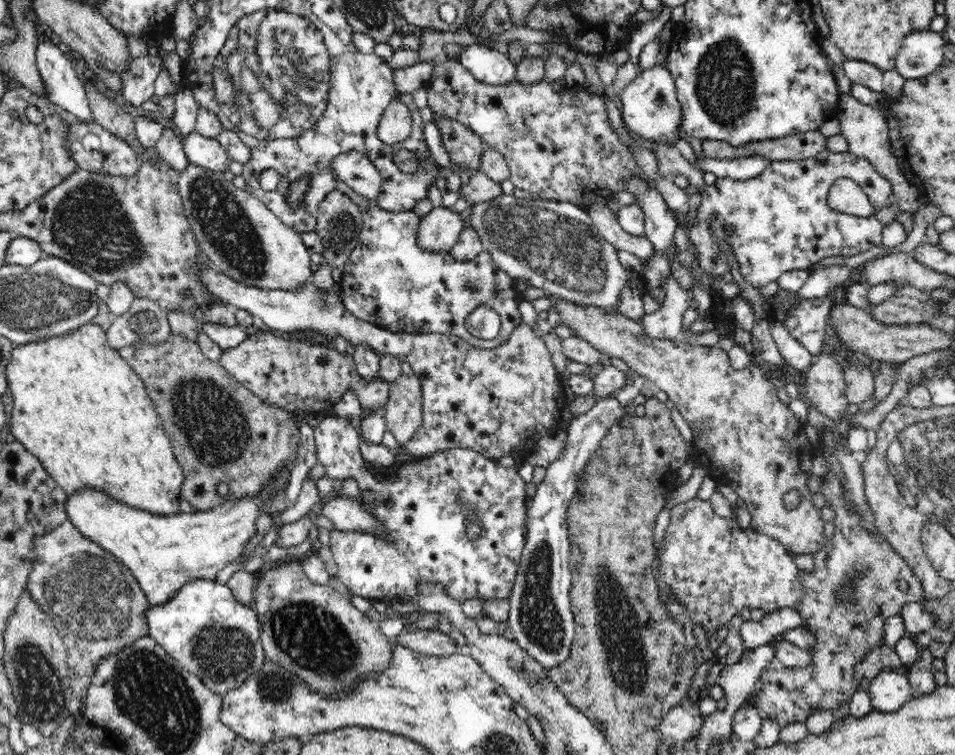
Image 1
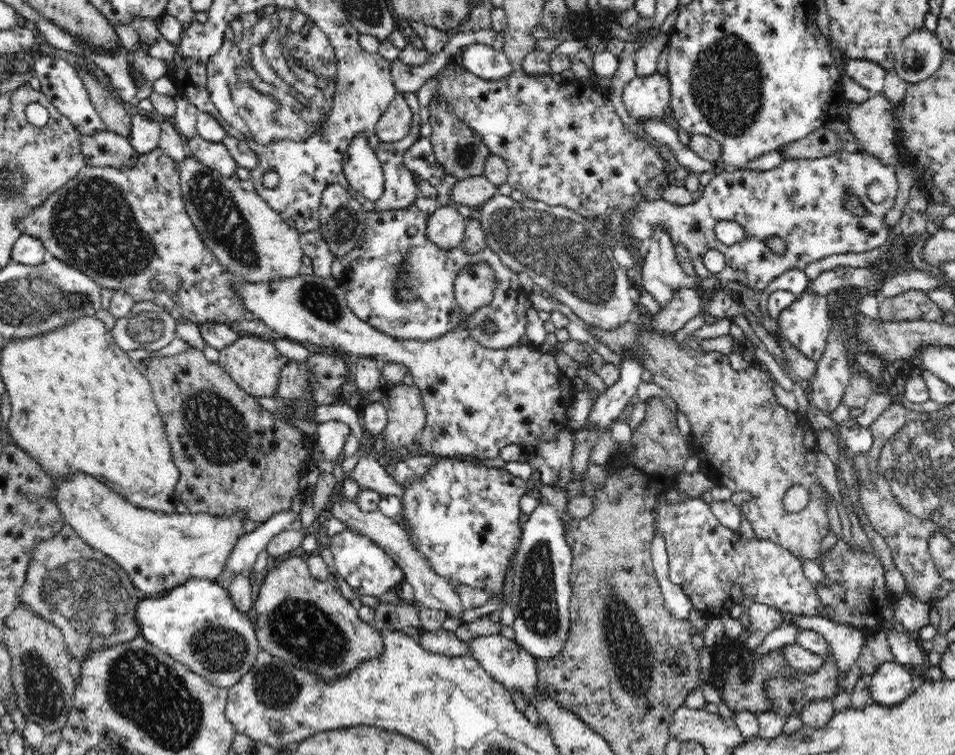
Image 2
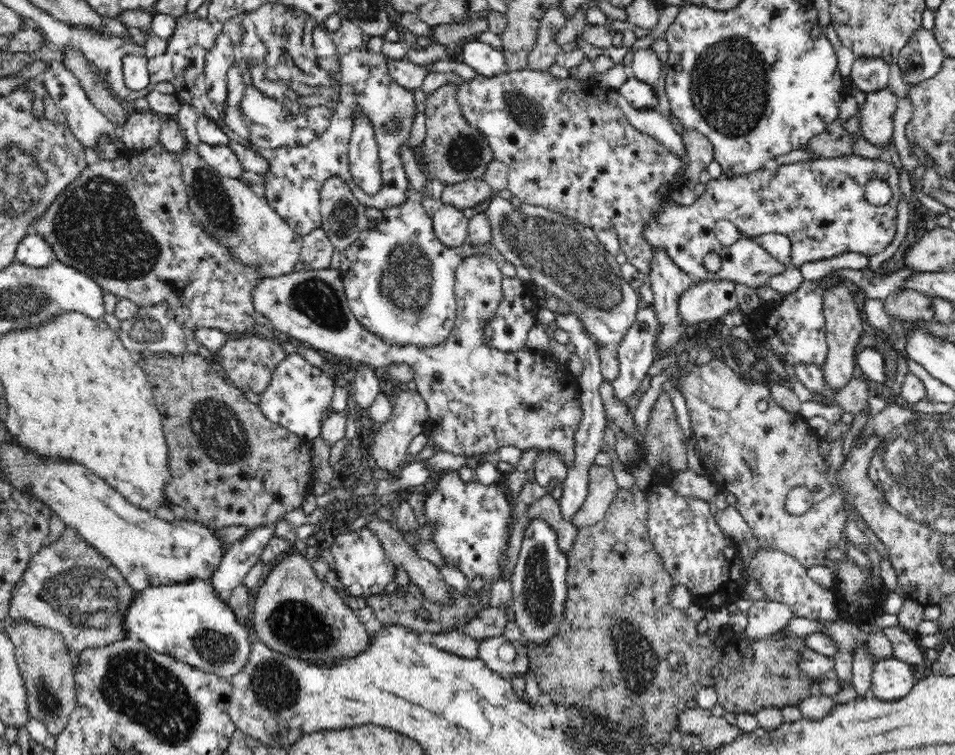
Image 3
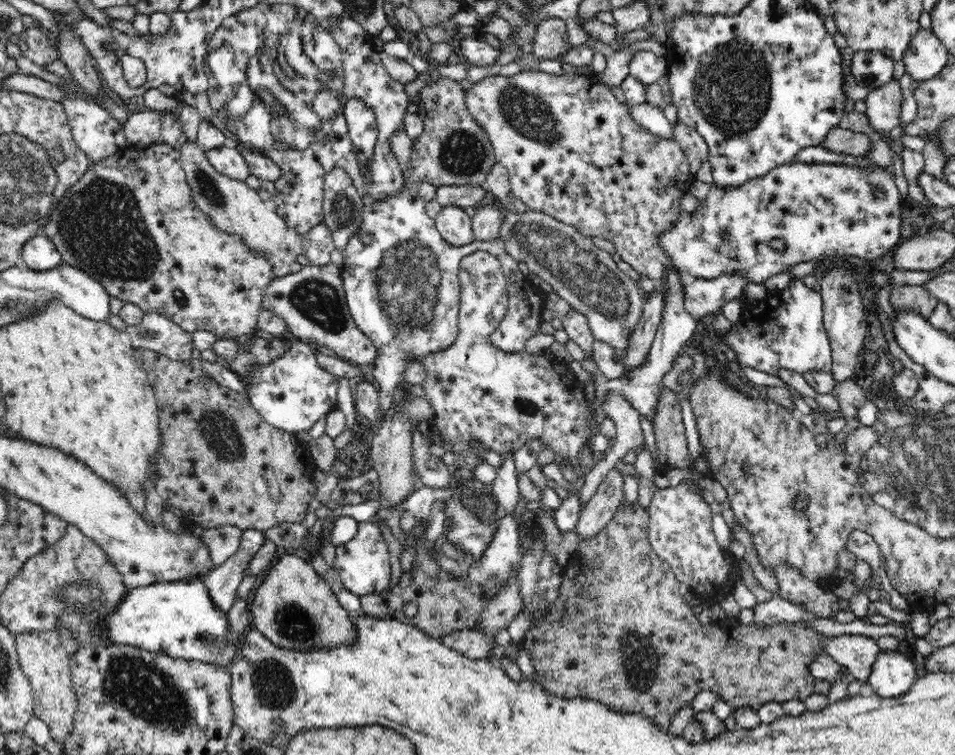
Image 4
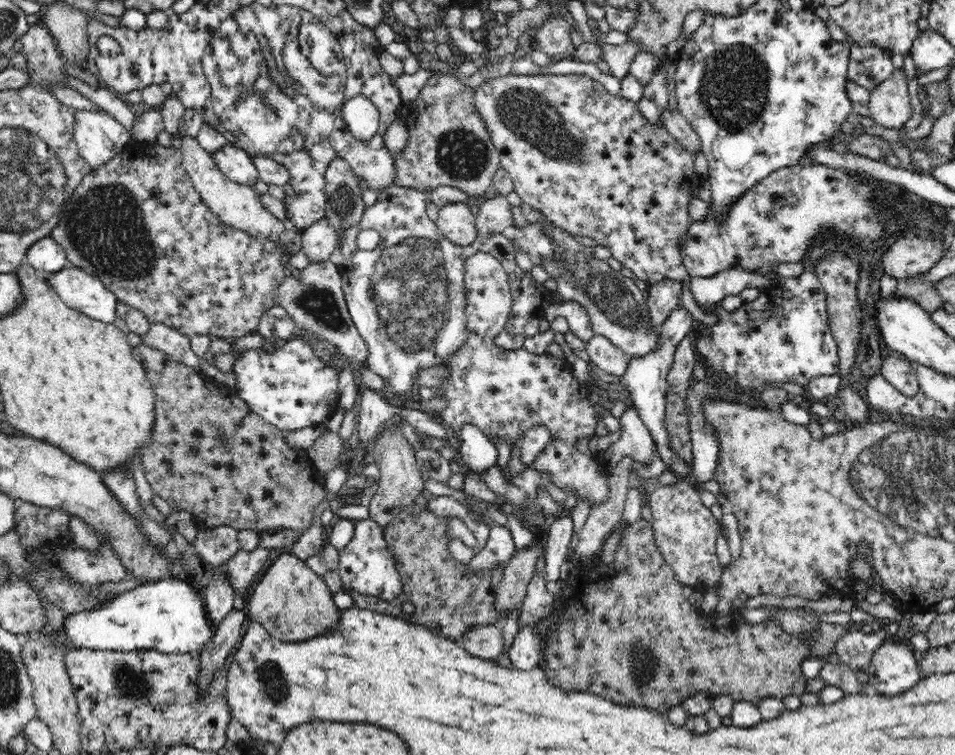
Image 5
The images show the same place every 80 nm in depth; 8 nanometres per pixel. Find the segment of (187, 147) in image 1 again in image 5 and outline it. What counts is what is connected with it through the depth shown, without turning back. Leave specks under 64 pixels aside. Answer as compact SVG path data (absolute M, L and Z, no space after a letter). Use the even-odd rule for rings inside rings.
M229 145L212 153L212 157L219 171L234 183L253 187L259 181L251 151L241 149L238 145Z

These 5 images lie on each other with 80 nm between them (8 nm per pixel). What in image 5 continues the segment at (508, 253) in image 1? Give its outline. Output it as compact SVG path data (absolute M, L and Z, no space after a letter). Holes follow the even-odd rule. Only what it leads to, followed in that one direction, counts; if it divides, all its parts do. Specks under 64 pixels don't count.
M552 222L549 225L541 225L538 223L535 225L529 225L527 223L527 226L525 226L524 230L517 228L516 225L513 225L513 227L516 229L514 239L512 240L513 244L515 245L515 251L520 250L528 253L533 266L541 266L549 274L550 285L554 288L555 292L558 292L562 298L564 298L565 301L574 301L580 305L584 305L584 308L586 308L586 311L588 311L588 315L590 315L590 323L592 323L592 330L594 333L608 338L612 344L622 349L632 359L646 356L646 354L650 354L650 352L658 350L658 336L660 336L660 326L652 327L652 323L650 323L650 311L648 311L647 295L645 293L644 287L640 283L623 276L621 271L614 271L610 265L608 265L606 260L596 259L596 257L594 257L594 248L586 248L581 246L578 242L575 242L573 239L574 236L570 235L567 230L556 226Z

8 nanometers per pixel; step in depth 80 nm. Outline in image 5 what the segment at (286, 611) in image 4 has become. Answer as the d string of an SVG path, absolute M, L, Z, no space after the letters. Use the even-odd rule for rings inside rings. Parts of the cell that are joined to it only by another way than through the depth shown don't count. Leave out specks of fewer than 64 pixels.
M281 553L258 582L250 600L248 600L248 617L262 624L270 635L286 643L306 642L308 638L322 635L322 632L330 628L338 627L340 622L340 609L336 607L333 601L333 594L328 586L324 583L321 576L318 576L306 563L298 559L291 553Z

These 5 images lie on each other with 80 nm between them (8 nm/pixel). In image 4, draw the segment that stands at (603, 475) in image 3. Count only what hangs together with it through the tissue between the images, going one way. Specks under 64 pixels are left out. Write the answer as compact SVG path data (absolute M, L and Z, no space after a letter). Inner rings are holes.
M618 469L607 472L598 484L596 494L582 507L576 531L579 538L592 538L614 518L614 512L624 501L624 475Z

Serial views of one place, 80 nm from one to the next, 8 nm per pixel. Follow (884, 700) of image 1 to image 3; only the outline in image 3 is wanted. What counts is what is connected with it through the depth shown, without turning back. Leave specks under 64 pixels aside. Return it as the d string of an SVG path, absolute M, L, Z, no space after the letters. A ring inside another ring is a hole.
M896 658L873 663L871 689L877 699L895 701L904 698L915 686L920 671Z

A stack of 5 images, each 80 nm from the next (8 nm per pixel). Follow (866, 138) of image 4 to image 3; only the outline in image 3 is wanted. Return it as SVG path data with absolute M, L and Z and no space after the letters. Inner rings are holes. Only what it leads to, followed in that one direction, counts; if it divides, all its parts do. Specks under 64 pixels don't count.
M838 122L830 124L824 133L816 136L806 147L800 150L810 151L818 157L839 157L854 152L854 140Z

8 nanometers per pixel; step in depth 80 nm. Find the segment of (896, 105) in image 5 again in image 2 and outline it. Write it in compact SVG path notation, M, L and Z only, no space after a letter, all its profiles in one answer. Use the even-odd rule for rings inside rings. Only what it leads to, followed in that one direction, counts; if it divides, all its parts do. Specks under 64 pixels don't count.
M884 93L870 94L866 102L857 104L849 101L850 111L846 119L850 132L856 137L860 144L861 151L868 153L887 166L896 166L901 162L901 155L898 154L897 136L895 133L895 105L888 100Z

